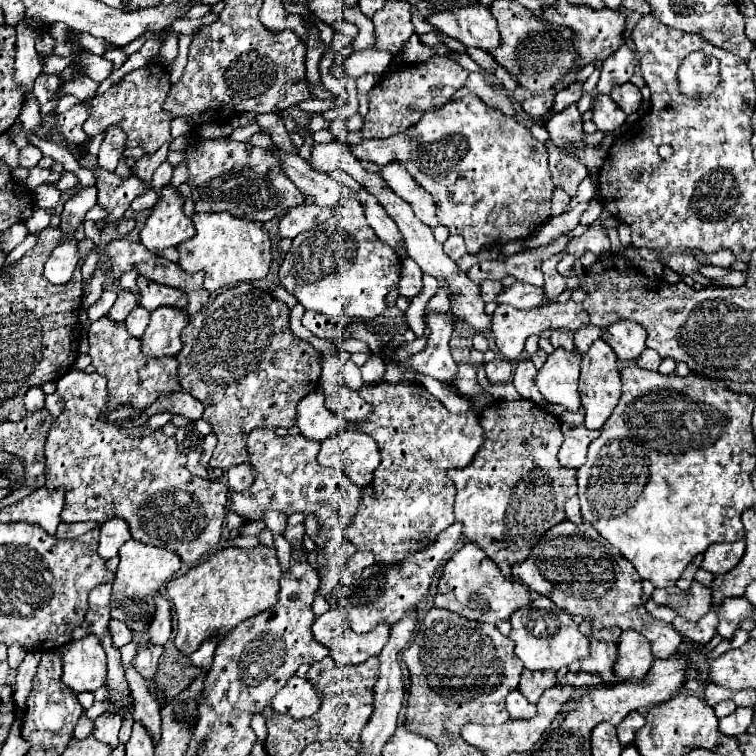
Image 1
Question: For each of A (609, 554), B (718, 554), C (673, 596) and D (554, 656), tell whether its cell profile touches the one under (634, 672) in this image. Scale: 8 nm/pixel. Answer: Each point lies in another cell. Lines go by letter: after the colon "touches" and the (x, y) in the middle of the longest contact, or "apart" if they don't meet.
A: touches (645, 638)
B: apart
C: apart
D: apart

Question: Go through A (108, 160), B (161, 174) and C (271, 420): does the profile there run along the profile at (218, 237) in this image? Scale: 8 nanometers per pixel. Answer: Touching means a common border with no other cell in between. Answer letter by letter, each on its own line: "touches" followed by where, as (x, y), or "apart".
A: apart
B: apart
C: touches (240, 282)

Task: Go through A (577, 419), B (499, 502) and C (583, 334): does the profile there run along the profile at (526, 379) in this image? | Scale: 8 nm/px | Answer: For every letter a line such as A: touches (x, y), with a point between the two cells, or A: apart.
A: apart
B: touches (529, 400)
C: apart

